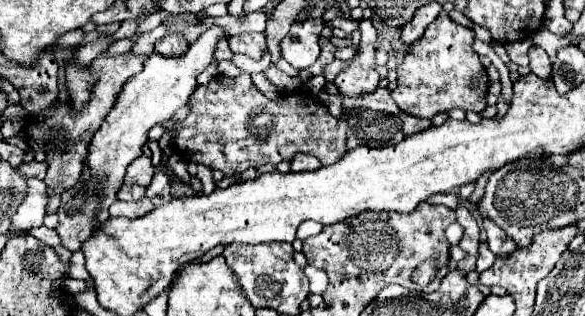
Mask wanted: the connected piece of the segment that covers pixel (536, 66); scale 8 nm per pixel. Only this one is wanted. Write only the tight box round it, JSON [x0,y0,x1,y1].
[529,45,551,79]

